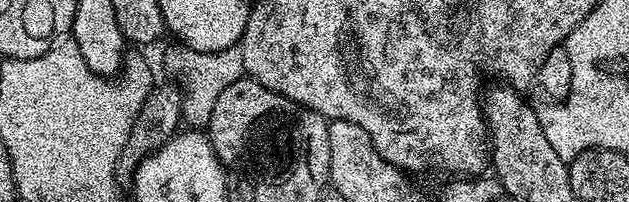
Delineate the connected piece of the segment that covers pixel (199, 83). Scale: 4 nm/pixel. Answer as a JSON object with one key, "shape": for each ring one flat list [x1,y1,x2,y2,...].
{"shape":[[172,43,164,53,164,69,173,77,169,77,173,82,182,86,184,98,180,115,187,124,189,121,192,124,189,126,192,127,207,127,222,91,226,91,230,83,245,76,242,51,239,47,226,51,194,51,189,45]]}

